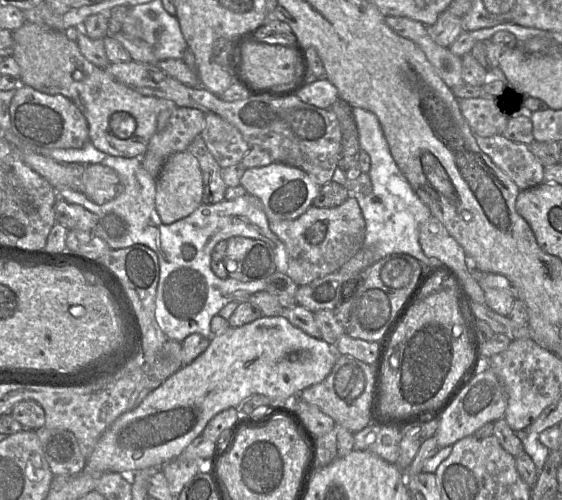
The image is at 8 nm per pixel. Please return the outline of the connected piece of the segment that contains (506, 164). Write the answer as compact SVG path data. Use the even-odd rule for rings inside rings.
M504 135L475 136L479 148L519 187L534 188L544 181L544 166L529 146L508 140Z

